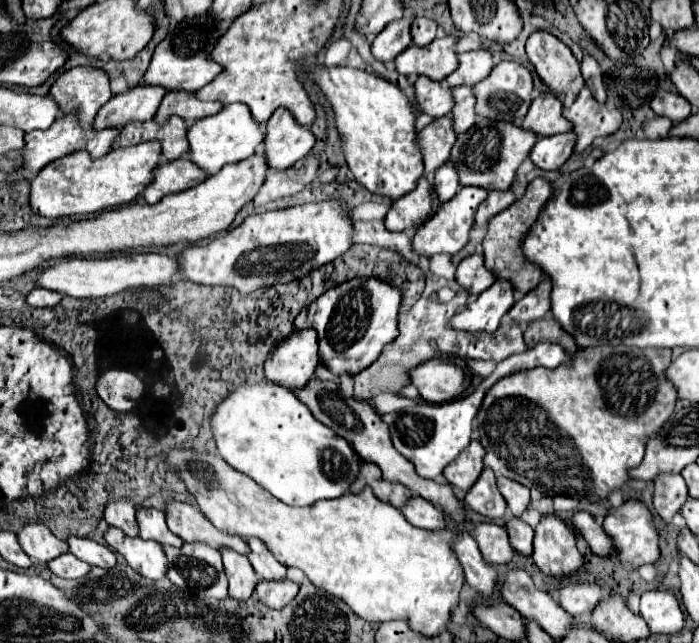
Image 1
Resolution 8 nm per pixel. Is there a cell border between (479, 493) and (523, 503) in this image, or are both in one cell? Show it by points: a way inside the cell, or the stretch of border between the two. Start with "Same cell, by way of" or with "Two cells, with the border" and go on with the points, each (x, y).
Two cells, with the border (497, 476), (496, 482), (498, 485), (498, 490), (501, 492), (501, 495), (503, 495), (503, 497), (505, 498), (506, 506), (508, 506), (509, 513)

